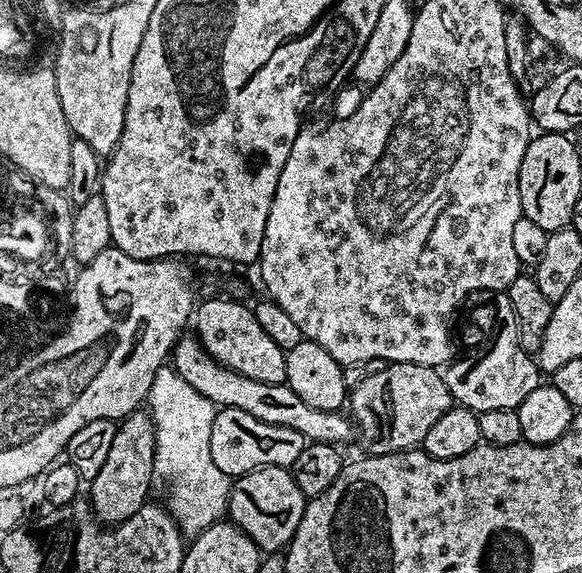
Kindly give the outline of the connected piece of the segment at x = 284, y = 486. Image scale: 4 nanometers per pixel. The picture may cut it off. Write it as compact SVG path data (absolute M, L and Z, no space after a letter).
M259 467L233 482L226 515L237 529L256 542L261 552L276 553L292 542L305 502L306 496L298 489L298 481L294 481L289 468Z

